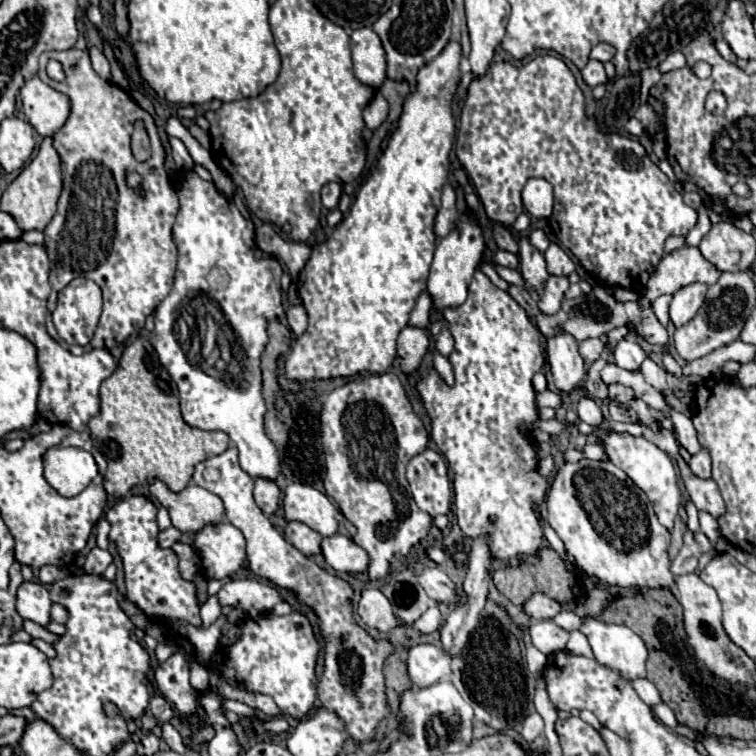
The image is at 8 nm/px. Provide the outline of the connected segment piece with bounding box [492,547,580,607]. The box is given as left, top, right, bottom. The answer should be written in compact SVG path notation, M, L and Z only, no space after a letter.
M540 547L540 555L536 563L530 561L522 561L516 567L502 567L496 569L492 575L492 581L496 585L496 589L500 593L504 593L514 605L522 607L534 593L546 593L548 597L556 599L558 603L570 603L572 599L576 599L580 595L580 591L576 591L576 585L580 583L578 577L568 569L568 565L560 559L560 555L552 549L552 547Z

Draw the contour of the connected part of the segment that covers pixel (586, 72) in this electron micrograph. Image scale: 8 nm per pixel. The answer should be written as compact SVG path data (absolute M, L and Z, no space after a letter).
M590 59L588 65L582 69L582 77L584 77L584 81L586 81L590 87L596 87L596 85L608 81L606 71L604 71L604 65L602 65L600 61L594 61L594 59Z

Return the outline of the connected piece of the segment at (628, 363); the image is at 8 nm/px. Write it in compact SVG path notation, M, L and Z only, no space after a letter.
M624 339L614 349L614 363L626 371L638 371L644 359L646 359L646 353L634 339Z

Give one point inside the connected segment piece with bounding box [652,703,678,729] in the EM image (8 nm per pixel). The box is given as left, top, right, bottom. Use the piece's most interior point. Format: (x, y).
(663, 712)

